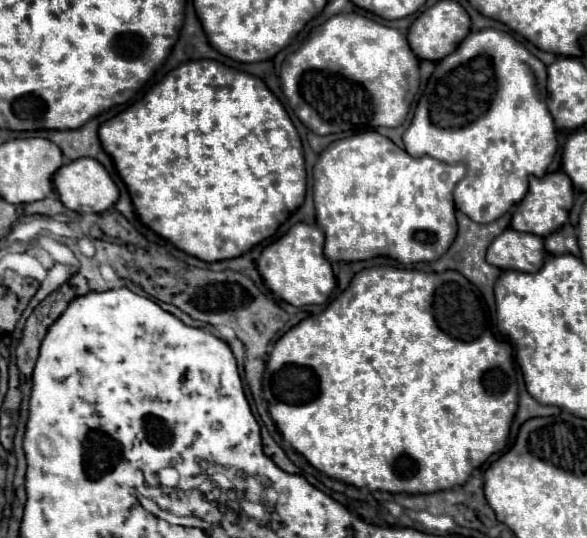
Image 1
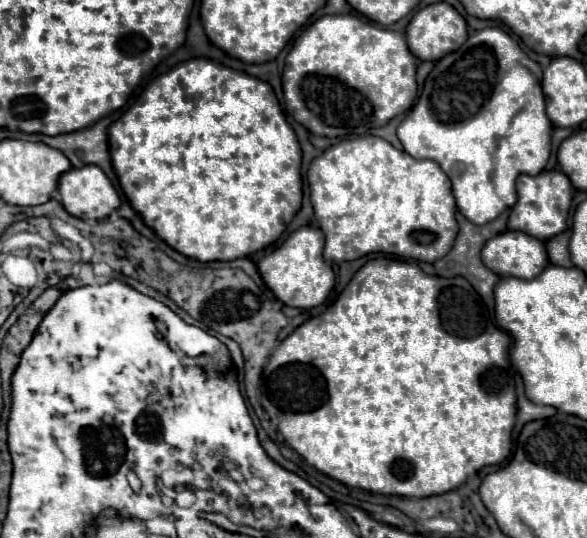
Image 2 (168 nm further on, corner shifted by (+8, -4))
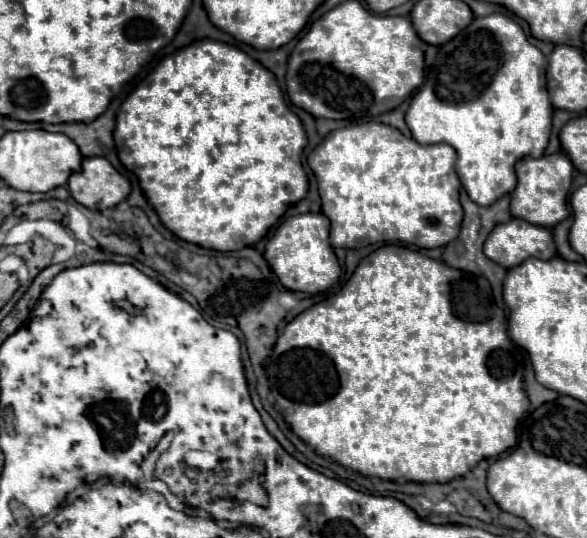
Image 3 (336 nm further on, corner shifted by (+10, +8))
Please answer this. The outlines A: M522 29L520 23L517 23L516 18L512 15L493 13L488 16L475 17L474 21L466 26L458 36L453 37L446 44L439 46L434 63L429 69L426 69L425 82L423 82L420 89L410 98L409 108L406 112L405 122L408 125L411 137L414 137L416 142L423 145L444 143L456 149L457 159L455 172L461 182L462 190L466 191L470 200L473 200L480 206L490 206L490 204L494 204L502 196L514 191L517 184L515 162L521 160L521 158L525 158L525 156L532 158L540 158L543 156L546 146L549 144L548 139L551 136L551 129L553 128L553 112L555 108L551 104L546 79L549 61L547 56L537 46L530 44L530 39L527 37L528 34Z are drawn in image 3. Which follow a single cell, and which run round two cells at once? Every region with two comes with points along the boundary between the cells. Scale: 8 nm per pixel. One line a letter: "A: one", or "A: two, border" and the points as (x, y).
A: one

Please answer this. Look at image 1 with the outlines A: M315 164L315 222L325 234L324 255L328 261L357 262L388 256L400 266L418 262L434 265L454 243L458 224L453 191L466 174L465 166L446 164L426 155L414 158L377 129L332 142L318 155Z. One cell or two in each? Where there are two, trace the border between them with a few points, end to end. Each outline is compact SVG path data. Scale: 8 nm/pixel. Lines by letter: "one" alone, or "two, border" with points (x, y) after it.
A: one

